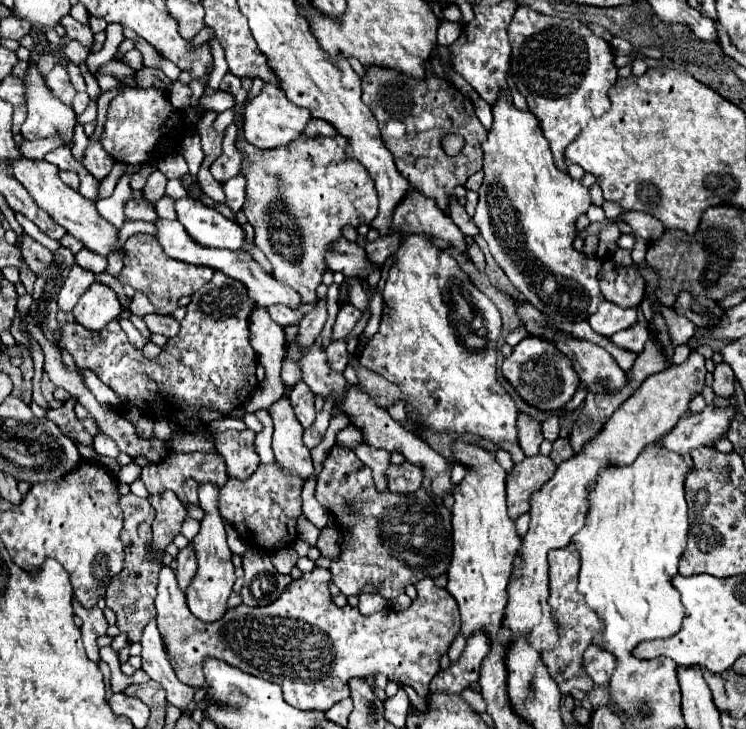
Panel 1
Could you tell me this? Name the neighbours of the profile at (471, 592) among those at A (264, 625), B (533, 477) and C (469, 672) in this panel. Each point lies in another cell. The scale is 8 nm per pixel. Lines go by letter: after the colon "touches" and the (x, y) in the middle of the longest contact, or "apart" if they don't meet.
A: touches (457, 606)
B: touches (506, 499)
C: touches (478, 629)

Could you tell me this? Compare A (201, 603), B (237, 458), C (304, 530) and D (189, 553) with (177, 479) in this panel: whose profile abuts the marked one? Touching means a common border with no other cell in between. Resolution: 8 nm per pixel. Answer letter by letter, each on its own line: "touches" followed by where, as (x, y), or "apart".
A: touches (200, 486)
B: touches (224, 462)
C: apart
D: apart

